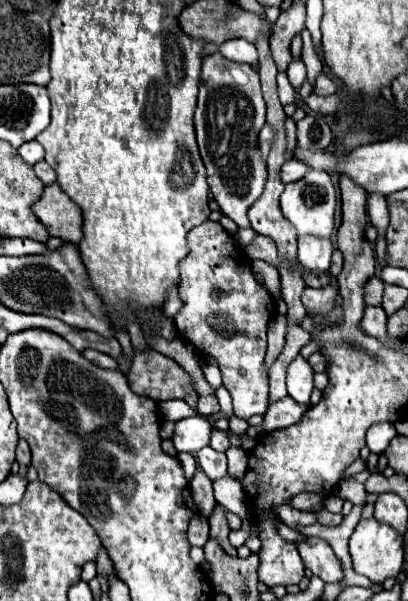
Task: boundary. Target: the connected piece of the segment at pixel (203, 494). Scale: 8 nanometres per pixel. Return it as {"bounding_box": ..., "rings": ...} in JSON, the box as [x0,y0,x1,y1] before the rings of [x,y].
{"bounding_box":[190,468,216,518],"rings":[[[198,468],[192,482],[190,482],[190,490],[192,490],[192,498],[194,498],[194,504],[198,506],[200,514],[204,518],[210,518],[214,506],[216,506],[216,500],[214,500],[214,492],[212,492],[212,482],[210,478],[206,478],[206,474],[202,474],[202,470]]]}

